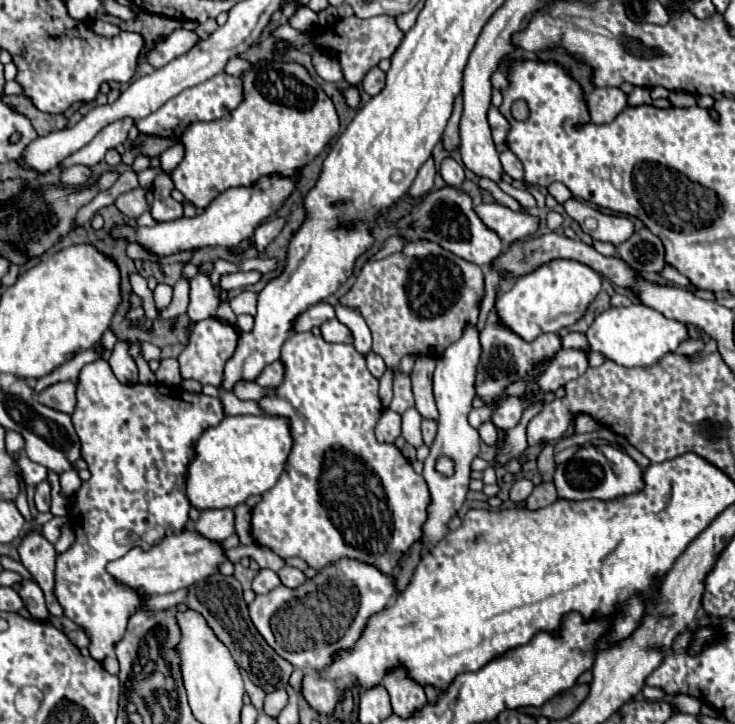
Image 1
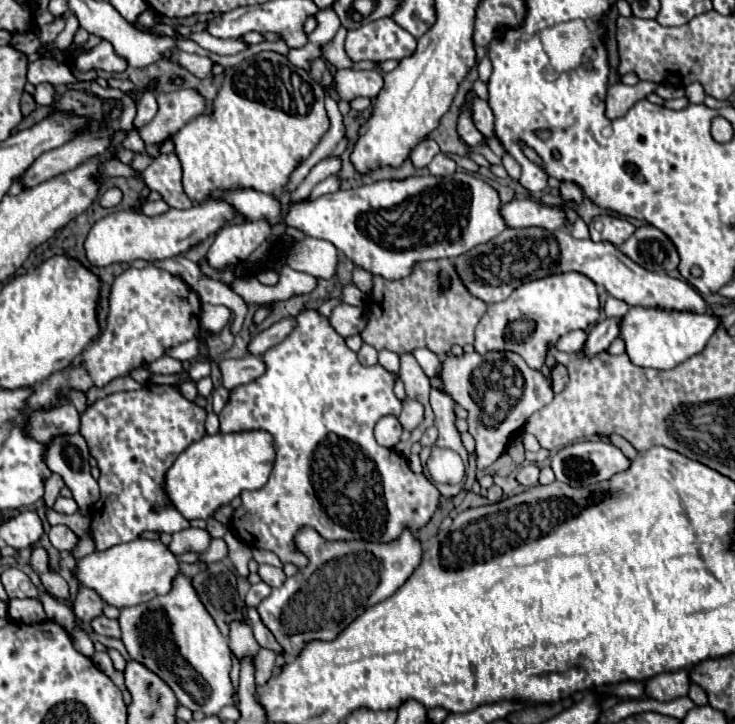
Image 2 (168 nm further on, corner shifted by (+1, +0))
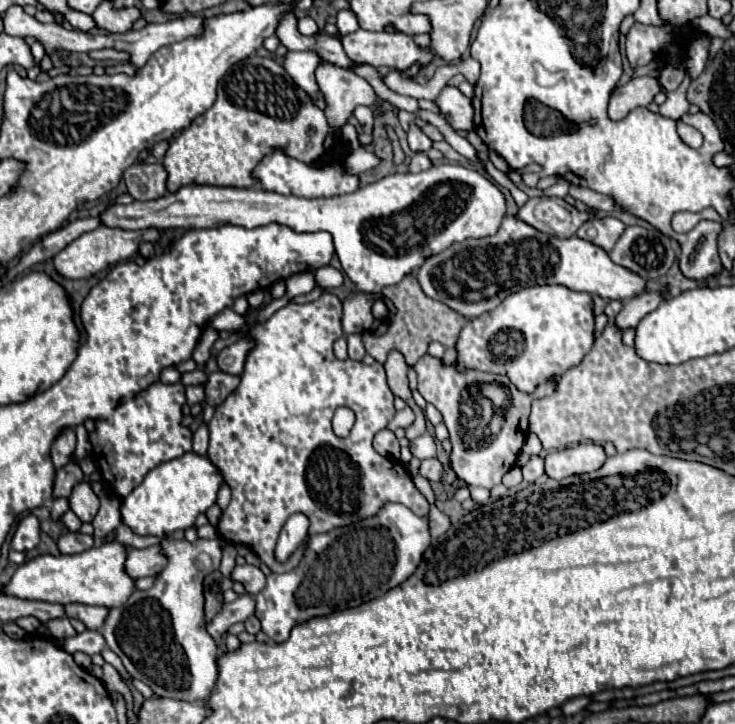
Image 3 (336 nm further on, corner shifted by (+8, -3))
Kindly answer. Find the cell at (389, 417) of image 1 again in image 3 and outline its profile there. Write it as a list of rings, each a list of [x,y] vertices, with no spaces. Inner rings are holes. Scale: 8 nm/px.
[[[383,428],[383,430],[379,430],[379,432],[375,434],[375,438],[373,438],[373,448],[375,448],[381,456],[385,456],[385,458],[389,458],[389,460],[399,460],[399,442],[397,442],[395,434],[393,434],[389,428]]]

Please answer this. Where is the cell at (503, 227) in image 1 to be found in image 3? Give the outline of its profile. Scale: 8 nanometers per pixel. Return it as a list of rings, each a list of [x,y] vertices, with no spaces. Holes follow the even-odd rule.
[[[541,196],[527,200],[525,206],[519,208],[517,218],[545,234],[557,238],[571,238],[585,220],[593,218],[593,210],[581,214],[573,206],[563,202],[563,198]]]

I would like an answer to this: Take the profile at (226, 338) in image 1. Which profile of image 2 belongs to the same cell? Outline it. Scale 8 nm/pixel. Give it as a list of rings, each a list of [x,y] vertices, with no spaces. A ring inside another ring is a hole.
[[[194,361],[194,363],[188,367],[188,371],[190,371],[192,381],[198,383],[200,379],[204,379],[204,377],[210,375],[210,363],[206,363],[206,361]]]

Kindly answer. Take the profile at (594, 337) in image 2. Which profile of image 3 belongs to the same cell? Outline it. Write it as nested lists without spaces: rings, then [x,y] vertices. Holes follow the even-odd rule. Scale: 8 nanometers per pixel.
[[[649,292],[649,294],[641,294],[641,296],[635,296],[631,300],[625,302],[623,310],[615,316],[615,326],[625,332],[629,328],[635,328],[637,322],[649,314],[653,308],[657,308],[657,304],[661,302],[661,294],[659,292]]]

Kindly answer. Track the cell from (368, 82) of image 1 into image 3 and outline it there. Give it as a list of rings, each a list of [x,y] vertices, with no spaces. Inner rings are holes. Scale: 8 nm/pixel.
[[[319,64],[315,76],[325,98],[327,122],[333,128],[343,126],[355,106],[373,106],[377,102],[371,84],[351,70],[339,68],[335,64]]]

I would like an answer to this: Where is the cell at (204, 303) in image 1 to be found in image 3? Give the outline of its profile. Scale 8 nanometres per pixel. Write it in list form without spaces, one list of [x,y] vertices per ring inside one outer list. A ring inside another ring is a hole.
[[[323,266],[315,270],[315,284],[323,290],[333,290],[343,284],[343,274],[331,266]]]

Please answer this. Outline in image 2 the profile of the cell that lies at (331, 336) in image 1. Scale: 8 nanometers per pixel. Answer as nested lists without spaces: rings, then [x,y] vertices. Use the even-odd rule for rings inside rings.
[[[340,303],[330,315],[330,323],[342,337],[358,335],[358,333],[362,333],[362,329],[366,325],[366,309],[354,307],[348,303]]]

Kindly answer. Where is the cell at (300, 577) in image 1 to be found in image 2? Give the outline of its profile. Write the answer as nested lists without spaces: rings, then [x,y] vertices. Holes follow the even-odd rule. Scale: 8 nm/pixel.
[[[260,565],[260,567],[258,567],[258,575],[260,575],[260,579],[262,579],[266,585],[270,585],[270,587],[280,587],[280,585],[286,581],[284,571],[282,571],[282,569],[276,569],[276,567],[272,567],[272,565]]]

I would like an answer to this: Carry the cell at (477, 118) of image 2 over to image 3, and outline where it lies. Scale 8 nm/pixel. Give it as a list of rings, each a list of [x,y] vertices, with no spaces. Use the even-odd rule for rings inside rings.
[[[445,86],[441,94],[437,96],[437,104],[441,108],[441,116],[459,132],[459,130],[473,130],[473,104],[471,98],[467,98],[463,92],[455,92],[451,96],[451,90],[459,90],[455,86]]]

